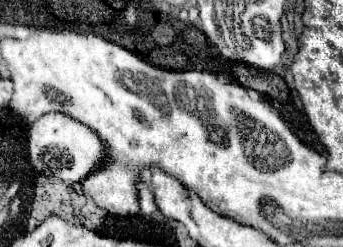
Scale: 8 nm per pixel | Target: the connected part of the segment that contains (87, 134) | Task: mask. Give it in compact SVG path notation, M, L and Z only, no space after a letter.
M49 112L37 118L29 128L29 160L31 166L45 176L55 176L63 182L83 182L87 176L103 168L107 148L89 126L63 112Z

